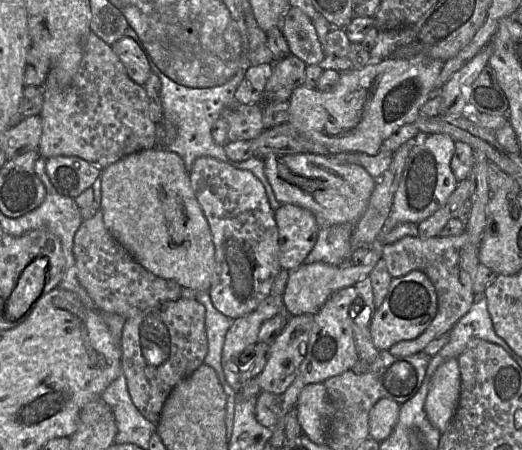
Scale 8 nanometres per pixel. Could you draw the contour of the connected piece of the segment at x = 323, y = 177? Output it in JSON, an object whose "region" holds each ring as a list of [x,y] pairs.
{"region":[[[298,153],[269,154],[264,159],[264,172],[276,199],[281,204],[295,204],[310,210],[320,224],[355,224],[367,208],[369,198],[376,186],[373,178],[362,166],[341,162],[333,155]]]}

